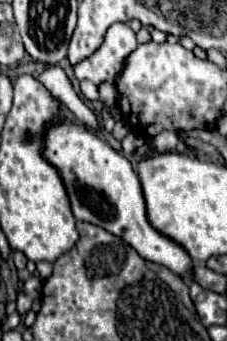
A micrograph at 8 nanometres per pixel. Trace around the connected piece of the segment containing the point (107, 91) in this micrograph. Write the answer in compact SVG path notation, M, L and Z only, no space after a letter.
M100 83L100 85L98 85L98 91L100 91L100 101L102 101L104 105L108 105L108 107L114 107L114 105L116 105L116 95L118 95L118 91L116 91L116 87L114 87L112 83Z

